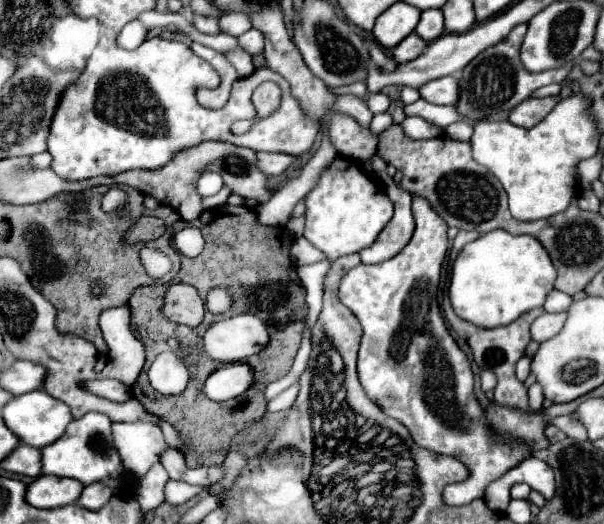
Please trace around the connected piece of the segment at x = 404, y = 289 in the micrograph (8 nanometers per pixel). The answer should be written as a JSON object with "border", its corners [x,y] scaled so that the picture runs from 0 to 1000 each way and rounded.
{"border":[[[684,370],[684,412],[687,412],[690,435],[684,443],[680,462],[657,489],[631,504],[621,504],[621,508],[594,504],[581,519],[575,519],[575,527],[565,534],[565,546],[561,546],[561,573],[594,607],[601,622],[591,710],[608,756],[621,771],[627,771],[627,779],[641,794],[671,809],[694,851],[767,878],[767,885],[780,901],[780,912],[773,912],[767,924],[750,924],[747,931],[740,931],[737,954],[740,962],[773,962],[786,954],[790,947],[796,947],[810,920],[833,908],[833,901],[839,901],[843,893],[856,889],[866,874],[873,874],[879,855],[866,840],[856,840],[856,836],[839,840],[836,828],[823,828],[820,821],[813,821],[803,782],[796,779],[783,748],[783,710],[780,710],[776,683],[757,660],[757,653],[743,637],[737,611],[730,603],[720,557],[727,546],[730,504],[743,473],[743,458],[740,458],[743,431],[707,389],[707,382],[690,370]]]}

